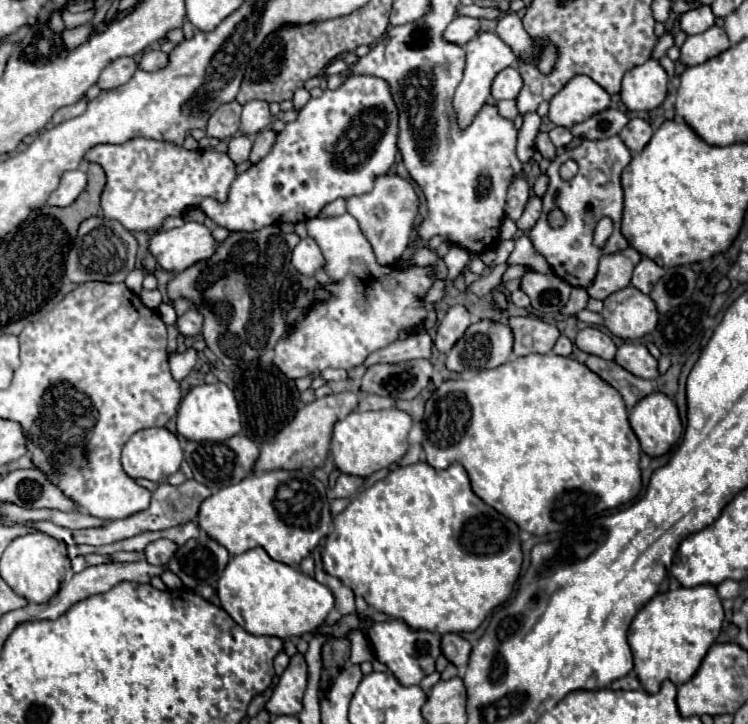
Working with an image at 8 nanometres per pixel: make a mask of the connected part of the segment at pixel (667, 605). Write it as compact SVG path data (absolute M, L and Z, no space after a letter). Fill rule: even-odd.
M701 584L701 586L693 586L693 588L681 586L677 590L657 594L653 600L649 600L639 610L639 614L633 618L633 624L629 628L629 646L633 652L635 672L637 672L641 686L647 692L655 694L655 692L659 692L659 686L663 680L671 680L677 686L687 682L697 672L697 666L701 664L701 658L707 654L709 646L717 640L717 636L721 632L721 624L723 624L721 598L717 596L717 590L709 584Z

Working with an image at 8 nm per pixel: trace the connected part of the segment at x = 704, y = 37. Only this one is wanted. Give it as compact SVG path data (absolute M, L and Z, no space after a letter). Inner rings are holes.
M711 26L709 30L705 30L701 34L687 36L685 44L681 46L679 62L685 66L697 66L697 64L703 64L705 60L715 58L717 54L725 52L729 46L731 44L729 44L725 30L719 26Z

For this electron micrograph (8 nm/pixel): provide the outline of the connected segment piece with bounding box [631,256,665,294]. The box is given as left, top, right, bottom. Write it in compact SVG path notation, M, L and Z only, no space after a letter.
M641 258L641 262L635 266L633 272L633 280L631 284L635 288L639 288L643 294L649 294L651 288L657 284L657 280L665 274L665 268L661 268L659 264L655 264L651 258Z

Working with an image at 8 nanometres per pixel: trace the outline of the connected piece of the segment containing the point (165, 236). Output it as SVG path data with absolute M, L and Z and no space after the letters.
M185 222L173 230L159 230L149 238L147 252L163 270L181 272L197 258L209 258L217 248L211 232L199 222Z

